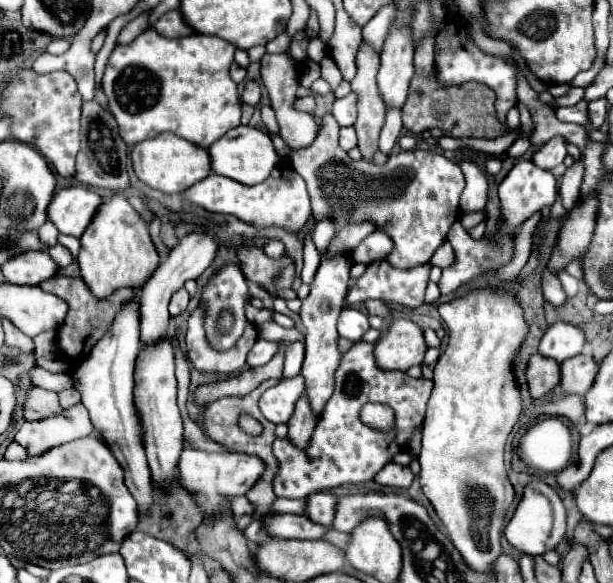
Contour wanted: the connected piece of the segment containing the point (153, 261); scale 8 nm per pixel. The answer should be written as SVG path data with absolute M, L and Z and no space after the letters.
M114 193L102 207L96 211L92 223L86 227L80 237L80 253L78 265L82 279L90 287L90 291L98 297L108 297L112 291L122 287L138 287L142 285L158 267L160 255L152 245L148 225L134 211L128 199L120 193Z

